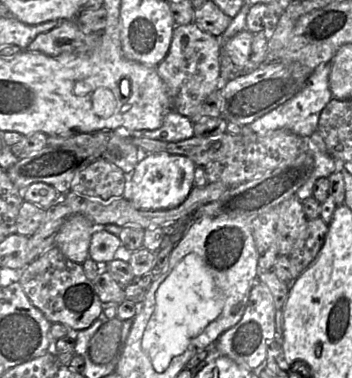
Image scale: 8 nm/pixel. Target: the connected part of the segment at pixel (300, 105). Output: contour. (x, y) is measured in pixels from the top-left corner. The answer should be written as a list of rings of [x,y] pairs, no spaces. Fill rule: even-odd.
[[[330,61],[318,65],[312,71],[304,87],[296,95],[285,103],[256,119],[249,124],[248,127],[253,132],[258,134],[265,134],[271,130],[284,128],[299,136],[310,137],[318,129],[318,121],[321,111],[333,98],[329,86],[330,69]]]

